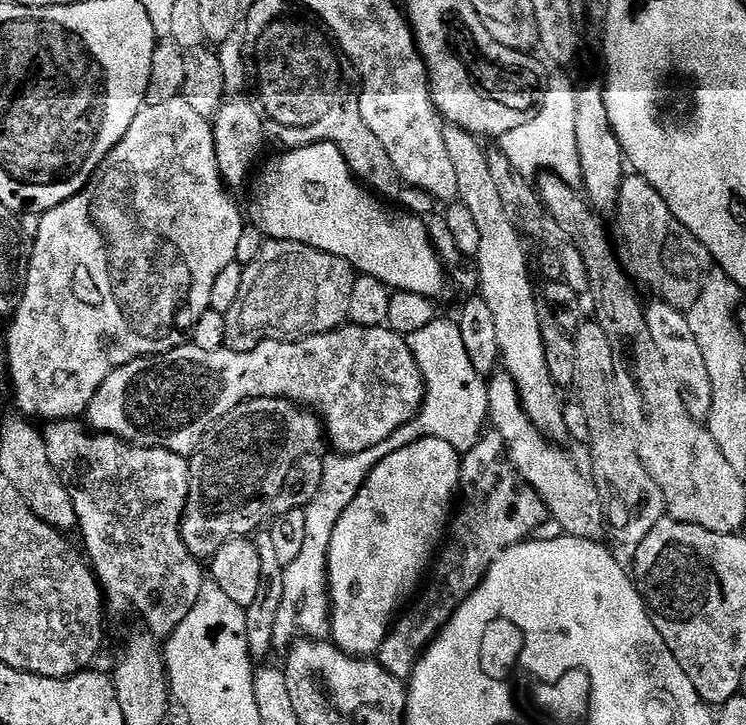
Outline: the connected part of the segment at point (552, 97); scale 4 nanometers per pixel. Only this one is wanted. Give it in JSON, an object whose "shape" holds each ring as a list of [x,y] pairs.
{"shape":[[[552,71],[556,72],[547,73],[544,81],[544,100],[540,104],[540,109],[534,114],[534,118],[530,118],[530,122],[524,123],[523,126],[518,126],[518,130],[510,130],[510,134],[499,137],[498,151],[506,154],[506,158],[510,160],[510,166],[514,166],[514,170],[518,170],[518,174],[529,178],[536,178],[541,174],[551,174],[562,178],[562,182],[576,186],[584,178],[582,162],[578,154],[578,134],[576,133],[576,127],[578,126],[578,98],[576,97],[578,84],[575,84],[564,73],[567,71]]]}

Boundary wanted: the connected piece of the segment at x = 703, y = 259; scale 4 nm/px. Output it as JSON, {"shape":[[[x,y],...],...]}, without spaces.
{"shape":[[[625,175],[614,215],[616,215],[617,232],[615,235],[618,240],[620,235],[620,240],[624,243],[622,263],[629,277],[637,285],[645,284],[653,292],[651,294],[653,297],[664,300],[674,308],[681,310],[692,308],[694,302],[698,302],[700,292],[714,268],[714,261],[706,246],[702,246],[702,242],[698,242],[698,238],[694,238],[694,234],[690,234],[690,230],[686,230],[686,226],[682,226],[682,222],[678,222],[674,214],[670,214],[670,206],[662,202],[662,194],[658,194],[658,190],[654,190],[654,186],[650,186],[650,182],[646,182],[646,178],[641,176]]]}

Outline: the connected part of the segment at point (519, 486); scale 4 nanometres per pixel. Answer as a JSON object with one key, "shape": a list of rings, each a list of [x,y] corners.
{"shape":[[[493,430],[485,431],[480,441],[463,453],[460,462],[460,492],[462,500],[464,496],[464,506],[461,512],[459,509],[455,513],[446,539],[435,557],[427,581],[428,589],[426,584],[415,603],[393,623],[378,653],[378,663],[391,676],[405,682],[411,681],[416,662],[424,649],[439,636],[450,618],[454,618],[458,606],[462,606],[462,602],[474,594],[476,587],[486,578],[492,563],[506,549],[535,537],[538,526],[549,519],[548,508],[542,498],[520,477],[509,460],[502,434]]]}

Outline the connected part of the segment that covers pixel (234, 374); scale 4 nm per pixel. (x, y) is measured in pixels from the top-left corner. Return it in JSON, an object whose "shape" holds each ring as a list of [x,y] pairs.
{"shape":[[[349,323],[334,332],[306,336],[302,340],[267,340],[249,352],[231,352],[225,347],[213,352],[198,350],[198,346],[188,342],[183,348],[175,348],[163,356],[143,356],[141,360],[115,368],[110,378],[102,382],[98,394],[94,394],[86,420],[97,433],[105,436],[117,436],[128,444],[143,448],[170,450],[188,458],[200,447],[207,432],[223,416],[230,414],[230,410],[247,400],[279,396],[319,413],[327,439],[332,439],[336,447],[333,449],[347,454],[359,452],[364,447],[378,446],[378,442],[390,438],[394,430],[410,422],[424,399],[424,379],[416,367],[407,339],[387,326],[363,328]]]}

